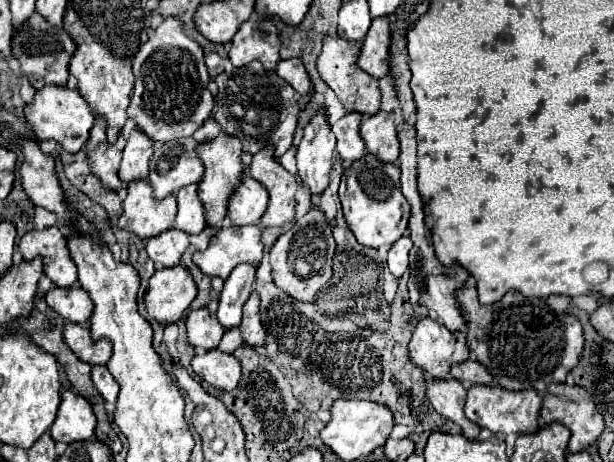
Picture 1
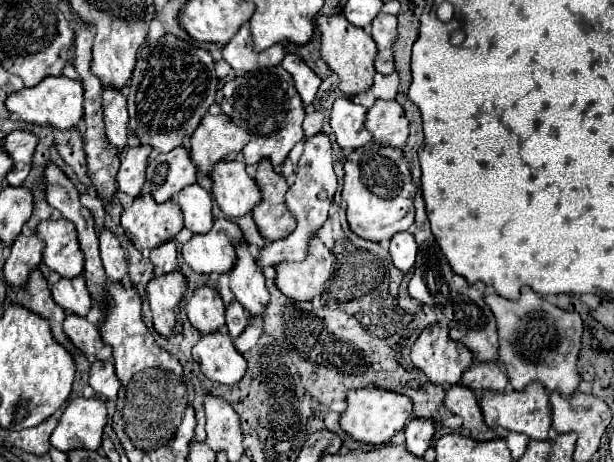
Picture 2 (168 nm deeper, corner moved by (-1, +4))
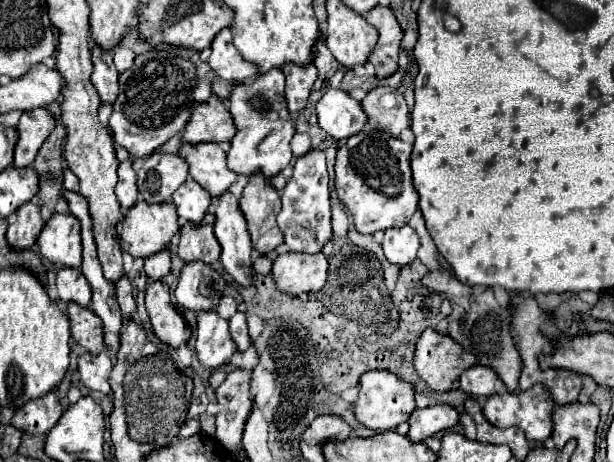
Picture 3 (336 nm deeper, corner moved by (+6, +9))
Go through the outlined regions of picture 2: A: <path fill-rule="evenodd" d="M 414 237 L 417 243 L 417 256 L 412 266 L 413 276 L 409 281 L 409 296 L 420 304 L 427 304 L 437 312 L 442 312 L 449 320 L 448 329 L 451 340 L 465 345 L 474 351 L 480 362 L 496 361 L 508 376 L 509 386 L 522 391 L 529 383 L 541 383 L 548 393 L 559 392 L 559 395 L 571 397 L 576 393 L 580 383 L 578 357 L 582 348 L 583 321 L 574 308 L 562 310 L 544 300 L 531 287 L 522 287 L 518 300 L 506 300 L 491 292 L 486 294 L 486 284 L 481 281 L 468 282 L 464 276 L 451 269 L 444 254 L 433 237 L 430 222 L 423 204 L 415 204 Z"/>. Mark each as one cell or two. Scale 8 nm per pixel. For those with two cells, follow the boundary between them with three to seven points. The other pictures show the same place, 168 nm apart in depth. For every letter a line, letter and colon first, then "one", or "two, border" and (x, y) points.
A: two, border (485, 293), (483, 301), (493, 314), (496, 323), (497, 361)

